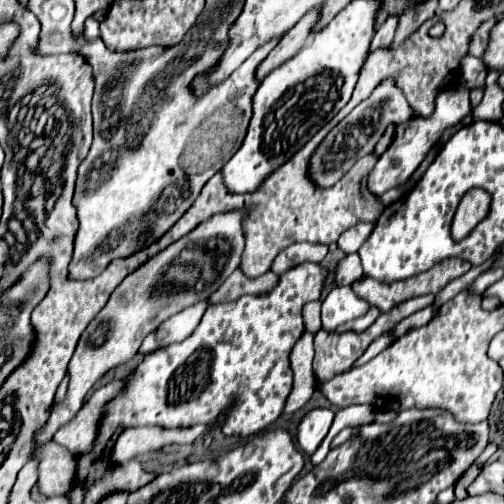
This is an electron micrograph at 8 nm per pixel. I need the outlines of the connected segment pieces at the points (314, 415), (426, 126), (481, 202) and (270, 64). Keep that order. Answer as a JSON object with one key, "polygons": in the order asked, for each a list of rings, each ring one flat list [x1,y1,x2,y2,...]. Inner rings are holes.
{"polygons":[[[316,407,302,417,296,439,304,453,312,455,318,449,318,445,322,443,322,439,326,437,326,433,332,425,332,419,334,419,334,413,330,409,322,409,322,407]],[[450,85,448,89,440,91,436,101,434,101,434,113,430,117,412,117,408,119,404,125,398,125,394,131,394,139,390,143,390,147,380,155,376,167,372,169,370,177,368,177,368,189,376,195,386,193,388,189,394,189,402,183,406,183,406,179,418,169,418,165,424,161,426,153,430,151,432,145,438,143,440,135,448,129,454,127,462,121,464,115,470,113,470,91,462,85]],[[472,189,470,193,466,193,454,215,452,235,456,239,464,239,468,231,474,229,474,223,484,219,484,215,489,211,490,203,490,194,482,189]],[[316,7,314,11,310,11,306,17,302,17,302,19,298,21,298,27,294,27,294,31,286,33,286,35,280,39,278,47,274,47,274,51,270,51,270,55,258,65,258,73,254,75,258,81,262,81,270,71,274,71,274,67,280,67,280,65,286,63,298,49,302,49,302,45,304,45,308,33,310,33,310,29,312,29,312,25,318,21,318,9,320,9,320,7]]]}

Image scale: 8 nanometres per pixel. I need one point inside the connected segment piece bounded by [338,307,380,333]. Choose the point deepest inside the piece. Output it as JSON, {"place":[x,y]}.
{"place":[363,323]}

